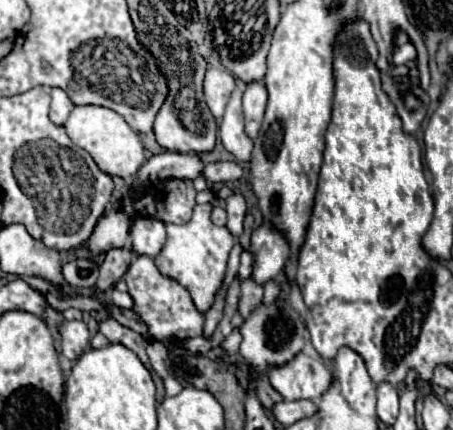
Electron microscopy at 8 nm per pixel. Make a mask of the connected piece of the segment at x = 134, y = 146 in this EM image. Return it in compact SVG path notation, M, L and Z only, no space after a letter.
M92 105L74 107L68 121L64 123L64 129L66 129L68 137L72 139L72 143L78 145L80 149L88 151L92 155L92 159L96 161L96 165L100 167L100 171L104 171L112 177L122 177L122 179L130 181L146 161L144 145L142 145L138 133L132 131L128 127L128 123L112 109L92 107Z

